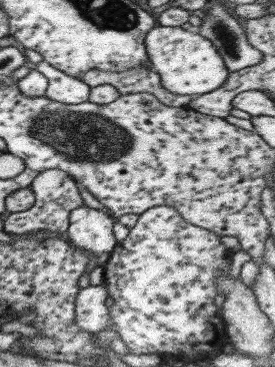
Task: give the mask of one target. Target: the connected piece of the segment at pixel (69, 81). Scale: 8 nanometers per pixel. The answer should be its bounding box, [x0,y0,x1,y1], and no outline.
[34,60,91,104]

